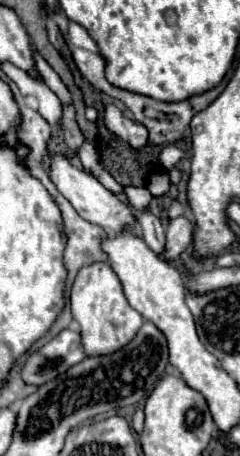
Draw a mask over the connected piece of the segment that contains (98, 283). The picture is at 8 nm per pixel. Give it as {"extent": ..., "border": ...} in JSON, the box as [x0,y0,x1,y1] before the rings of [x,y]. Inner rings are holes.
{"extent":[70,262,144,356],"border":[[[94,262],[84,266],[84,270],[80,270],[72,286],[70,302],[72,302],[72,316],[80,324],[86,356],[116,352],[136,336],[138,328],[144,322],[142,314],[128,304],[122,292],[122,284],[108,262]]]}

